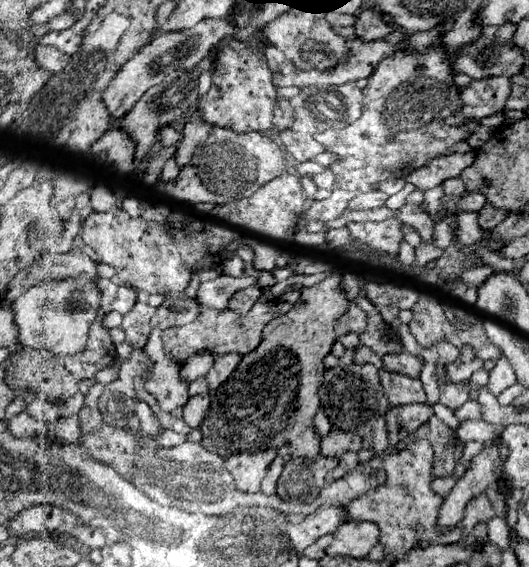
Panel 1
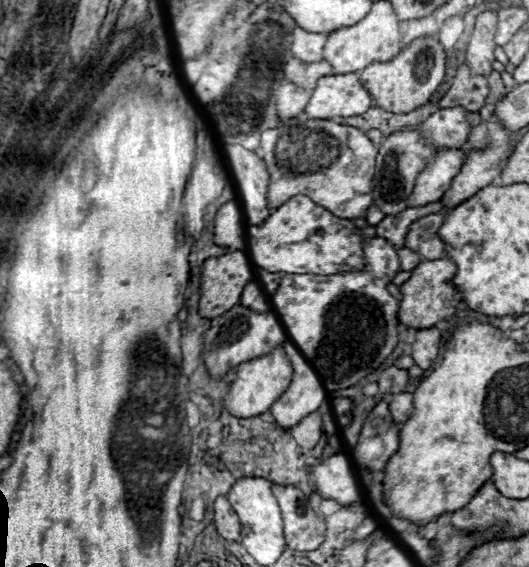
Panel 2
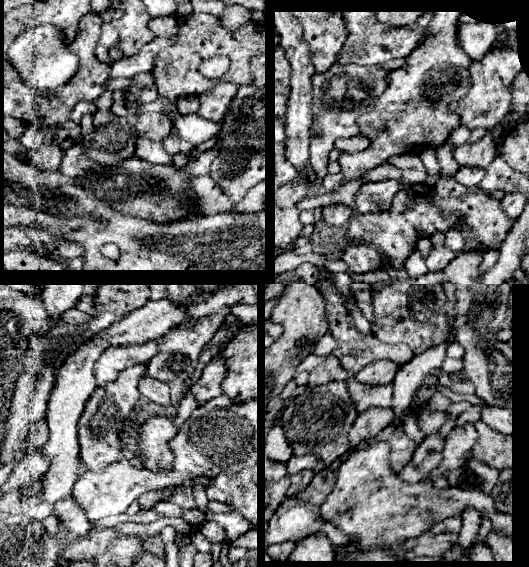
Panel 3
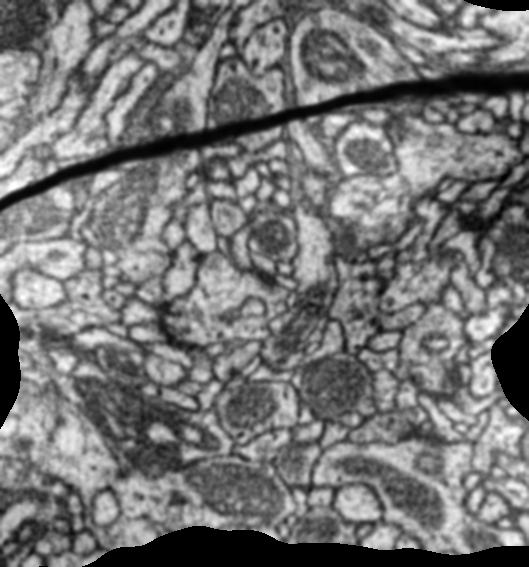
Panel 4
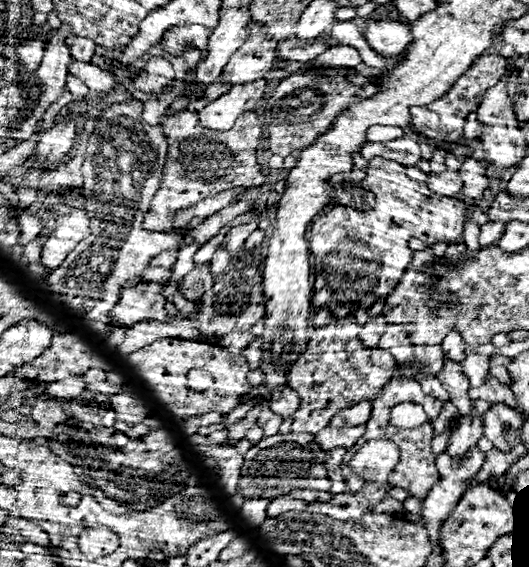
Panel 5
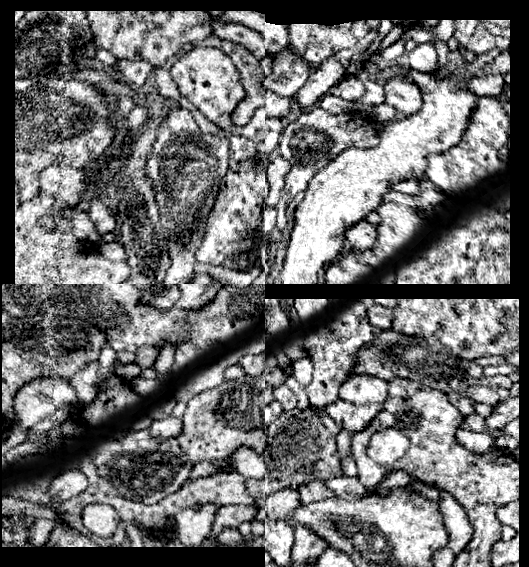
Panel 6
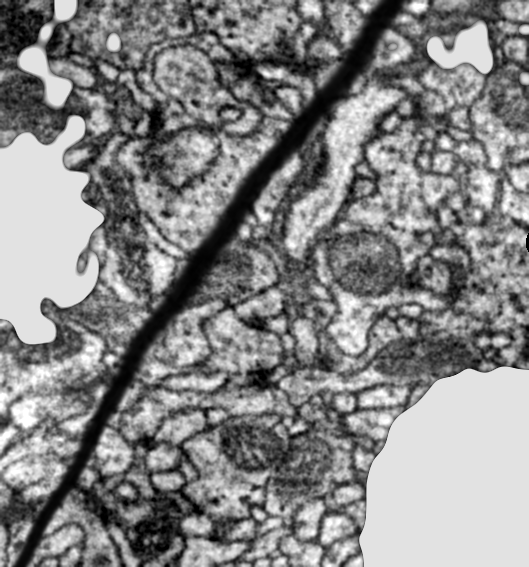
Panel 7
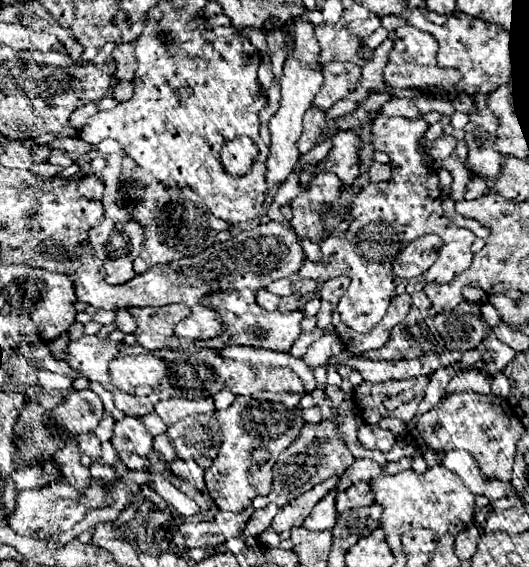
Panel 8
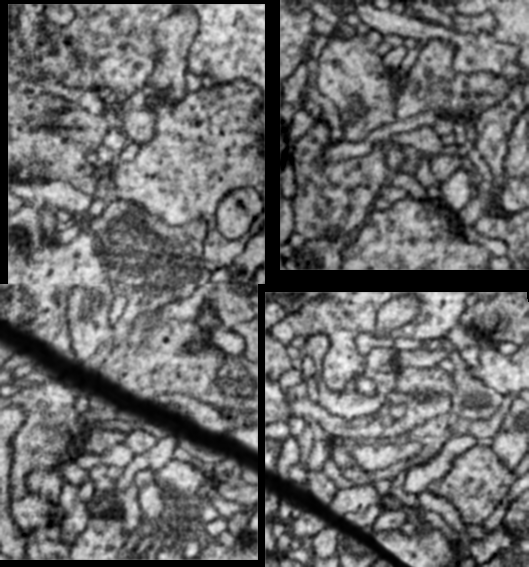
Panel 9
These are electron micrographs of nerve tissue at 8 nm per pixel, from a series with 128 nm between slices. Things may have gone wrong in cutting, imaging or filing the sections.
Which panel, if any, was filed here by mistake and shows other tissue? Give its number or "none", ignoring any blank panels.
2

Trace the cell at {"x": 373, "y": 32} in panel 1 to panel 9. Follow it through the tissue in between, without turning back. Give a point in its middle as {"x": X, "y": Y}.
{"x": 432, "y": 85}

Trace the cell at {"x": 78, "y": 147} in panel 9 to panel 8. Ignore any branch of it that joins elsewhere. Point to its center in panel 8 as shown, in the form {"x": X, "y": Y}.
{"x": 27, "y": 93}

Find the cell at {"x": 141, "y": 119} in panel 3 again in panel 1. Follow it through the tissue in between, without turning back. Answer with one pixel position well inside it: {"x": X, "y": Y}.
{"x": 165, "y": 383}

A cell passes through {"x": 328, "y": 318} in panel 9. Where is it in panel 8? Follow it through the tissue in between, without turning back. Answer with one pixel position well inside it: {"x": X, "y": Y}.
{"x": 387, "y": 217}

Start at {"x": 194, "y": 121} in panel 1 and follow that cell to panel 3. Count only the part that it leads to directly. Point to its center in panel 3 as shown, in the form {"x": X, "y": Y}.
{"x": 207, "y": 388}

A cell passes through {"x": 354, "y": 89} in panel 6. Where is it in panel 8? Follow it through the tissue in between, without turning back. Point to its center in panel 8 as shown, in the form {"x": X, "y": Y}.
{"x": 361, "y": 29}

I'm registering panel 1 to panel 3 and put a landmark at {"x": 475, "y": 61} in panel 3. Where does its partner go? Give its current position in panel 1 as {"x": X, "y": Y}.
{"x": 457, "y": 80}

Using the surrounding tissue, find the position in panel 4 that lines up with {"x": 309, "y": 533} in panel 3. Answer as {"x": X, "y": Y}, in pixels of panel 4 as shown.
{"x": 351, "y": 480}

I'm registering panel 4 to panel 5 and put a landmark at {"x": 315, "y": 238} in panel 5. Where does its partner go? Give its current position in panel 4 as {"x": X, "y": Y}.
{"x": 334, "y": 212}

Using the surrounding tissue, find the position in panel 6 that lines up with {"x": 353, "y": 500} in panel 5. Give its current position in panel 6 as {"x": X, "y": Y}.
{"x": 372, "y": 484}

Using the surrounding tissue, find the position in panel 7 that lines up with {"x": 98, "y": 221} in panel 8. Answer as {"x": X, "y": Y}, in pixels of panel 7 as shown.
{"x": 108, "y": 267}

